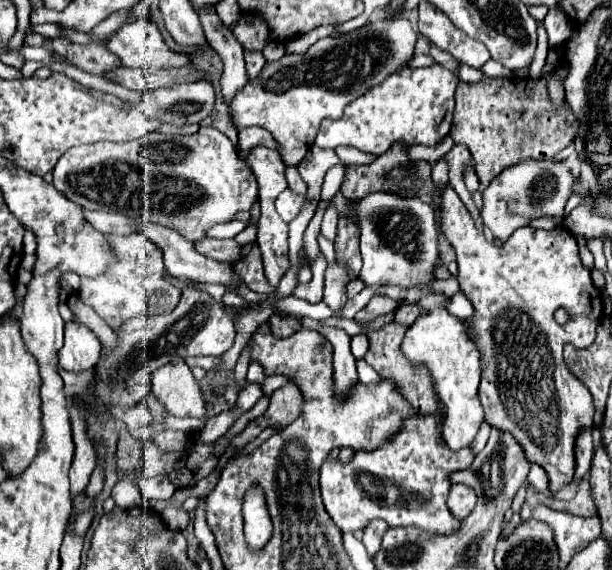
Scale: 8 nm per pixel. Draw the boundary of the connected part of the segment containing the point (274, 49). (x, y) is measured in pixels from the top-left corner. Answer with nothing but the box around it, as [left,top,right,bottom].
[263,43,285,62]

